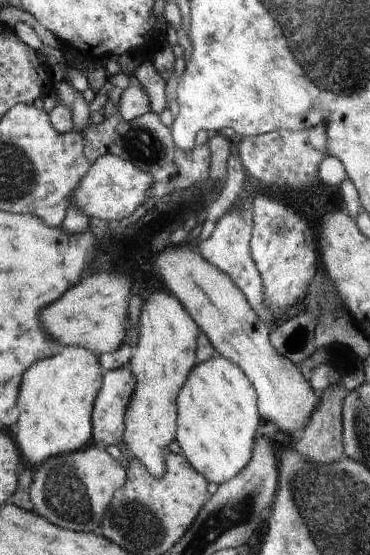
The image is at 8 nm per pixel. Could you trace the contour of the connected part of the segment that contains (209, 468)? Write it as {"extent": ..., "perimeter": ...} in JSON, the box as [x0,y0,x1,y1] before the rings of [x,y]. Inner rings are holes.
{"extent":[176,355,263,484],"perimeter":[[[221,355],[196,363],[189,372],[181,391],[177,394],[176,406],[178,415],[177,443],[183,449],[188,462],[201,475],[204,475],[208,482],[213,481],[218,484],[228,482],[250,462],[252,447],[257,439],[257,428],[260,427],[263,418],[258,412],[258,395],[255,388],[238,365]]]}

